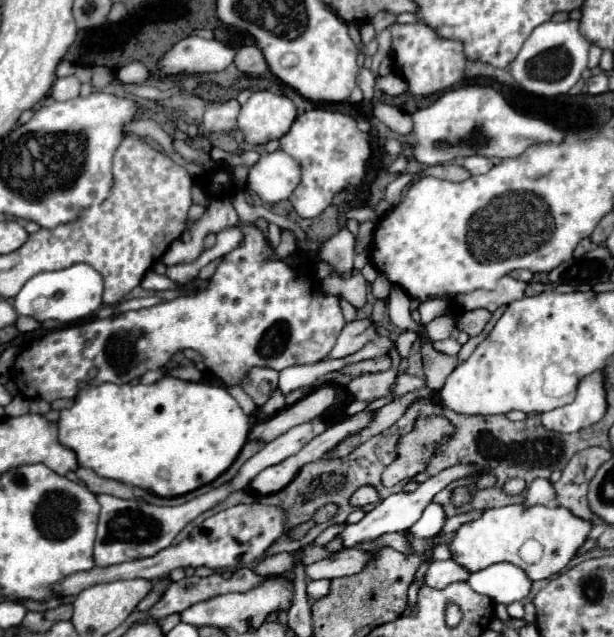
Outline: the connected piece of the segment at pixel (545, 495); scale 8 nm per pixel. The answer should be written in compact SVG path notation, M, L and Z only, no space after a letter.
M535 480L529 488L527 488L527 498L525 504L533 506L533 504L551 504L553 502L553 484L549 480Z

